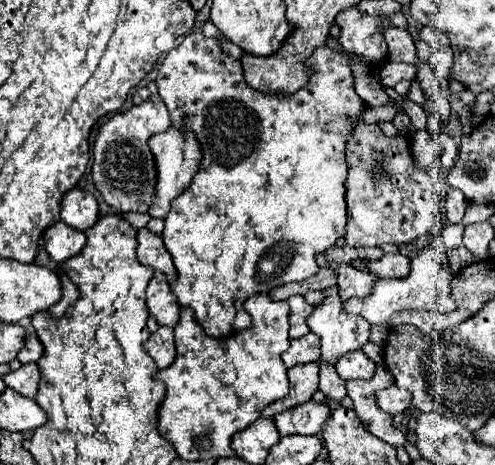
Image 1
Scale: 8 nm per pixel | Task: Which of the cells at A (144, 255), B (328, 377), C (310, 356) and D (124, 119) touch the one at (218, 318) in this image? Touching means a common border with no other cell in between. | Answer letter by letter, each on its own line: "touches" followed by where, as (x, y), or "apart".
A: touches (171, 258)
B: apart
C: apart
D: touches (166, 108)

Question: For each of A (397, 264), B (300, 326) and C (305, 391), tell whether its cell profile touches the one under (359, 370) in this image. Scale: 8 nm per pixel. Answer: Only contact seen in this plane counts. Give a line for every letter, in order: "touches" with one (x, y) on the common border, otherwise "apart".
A: apart
B: apart
C: apart

